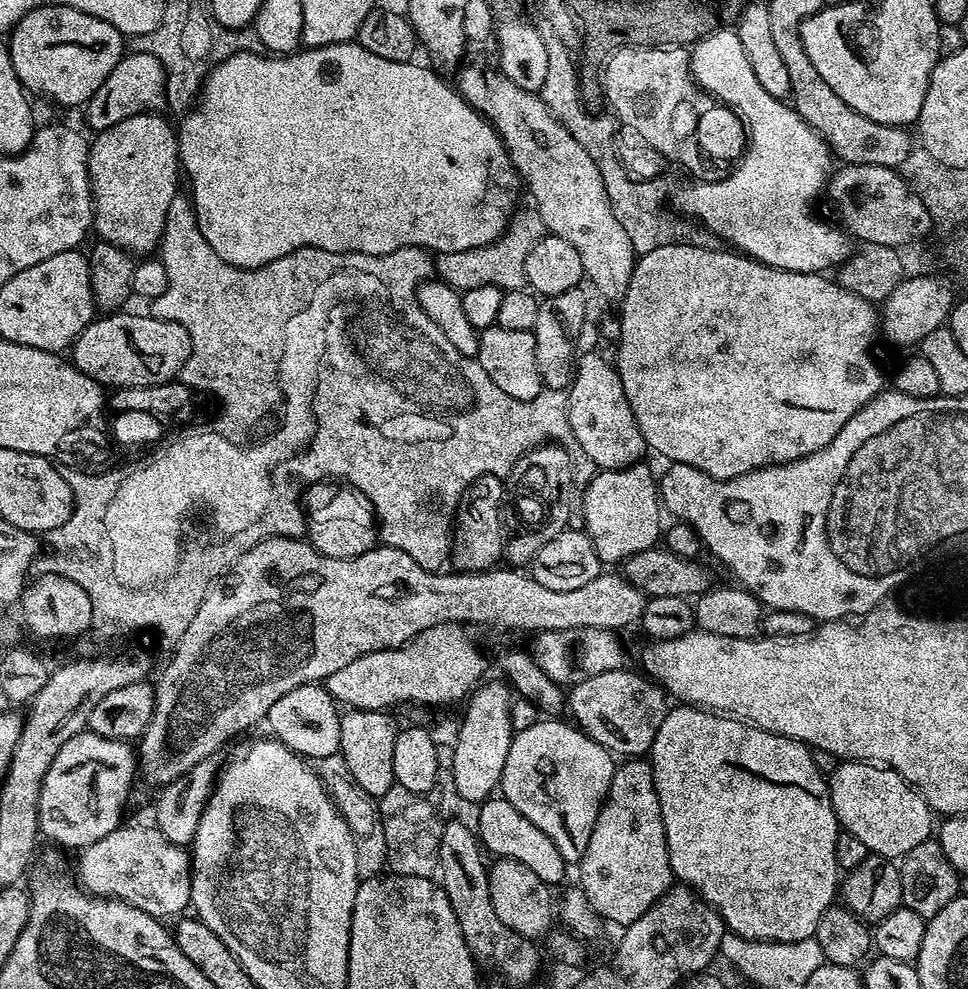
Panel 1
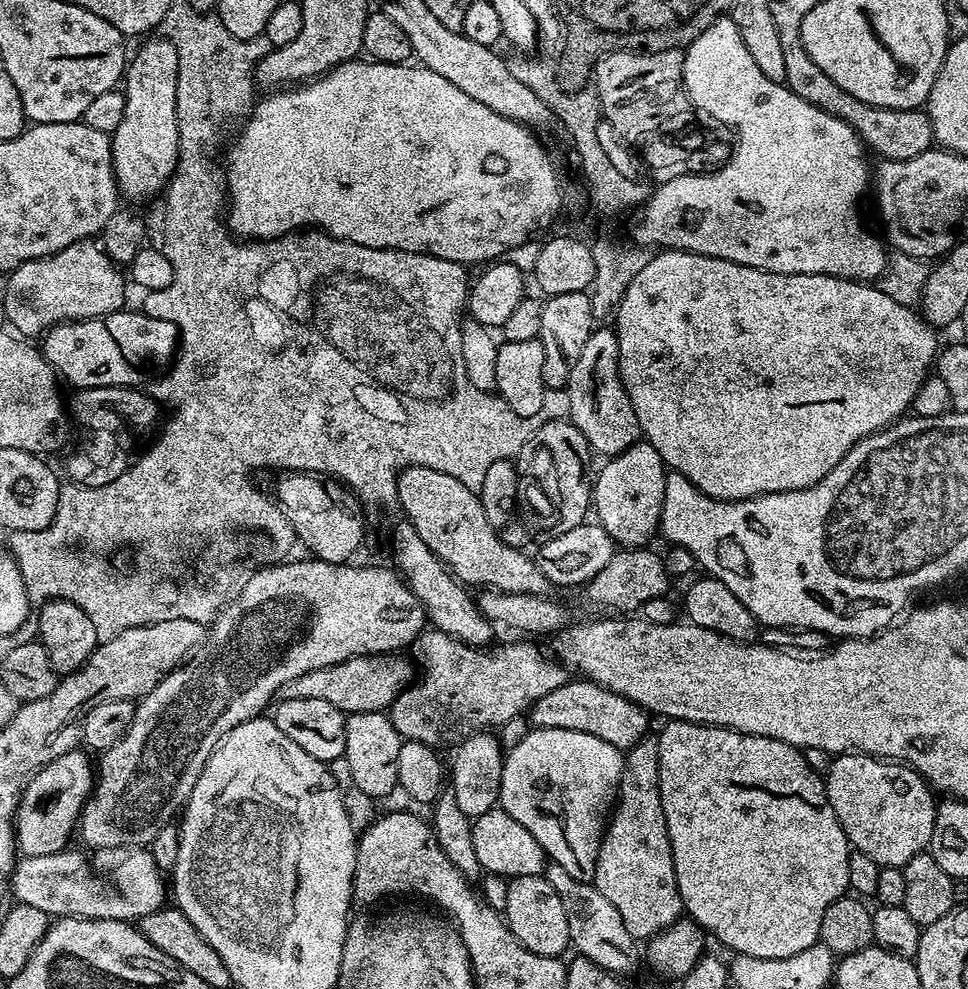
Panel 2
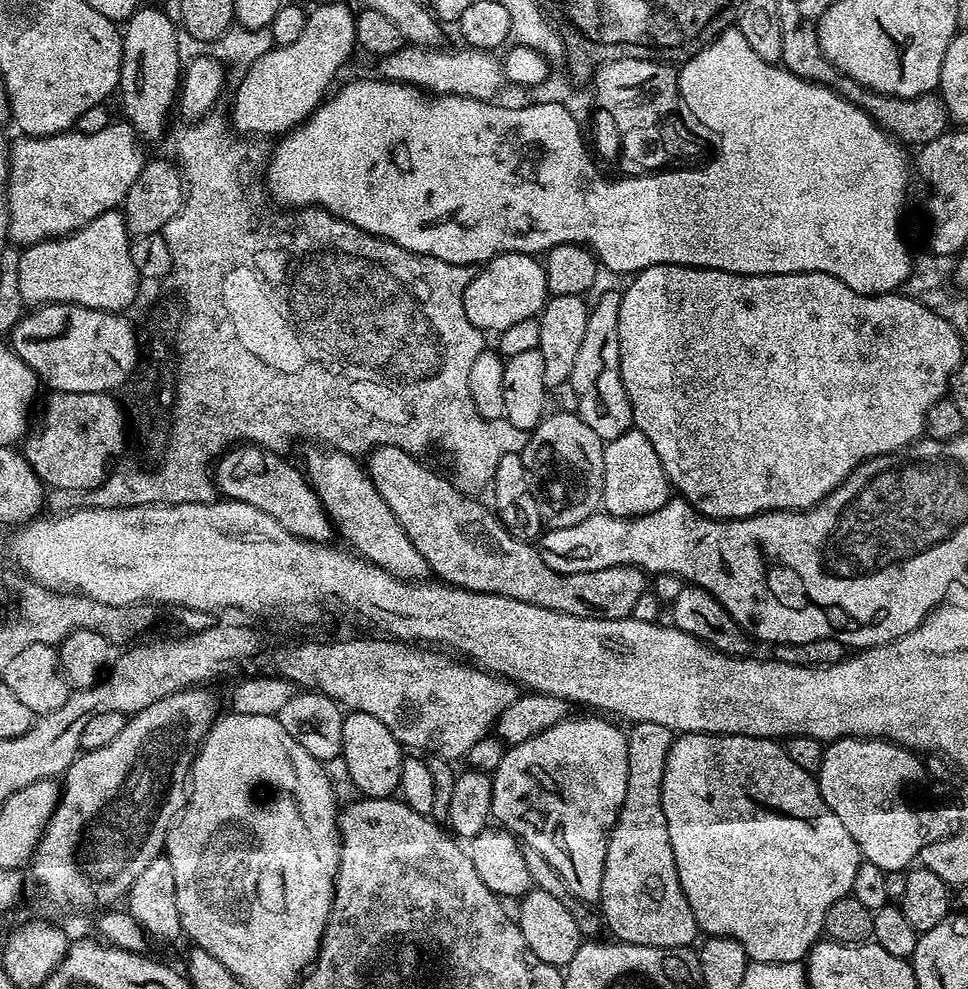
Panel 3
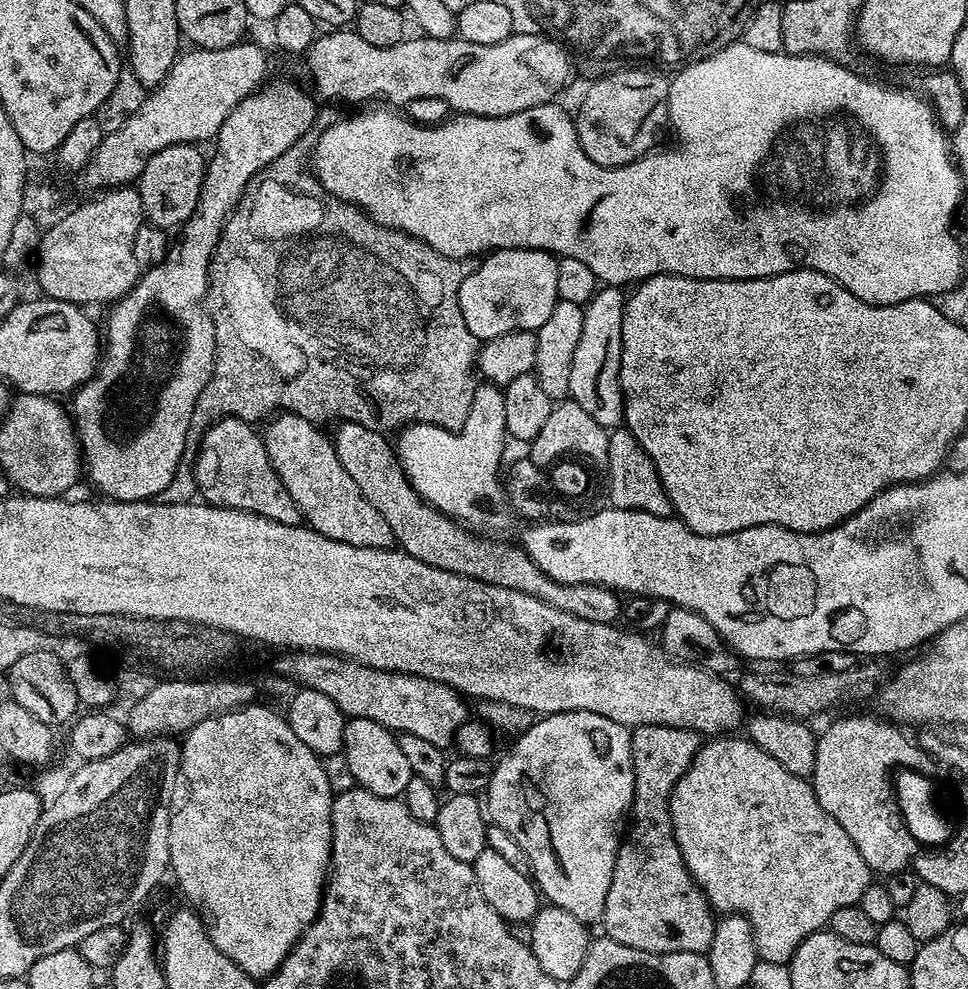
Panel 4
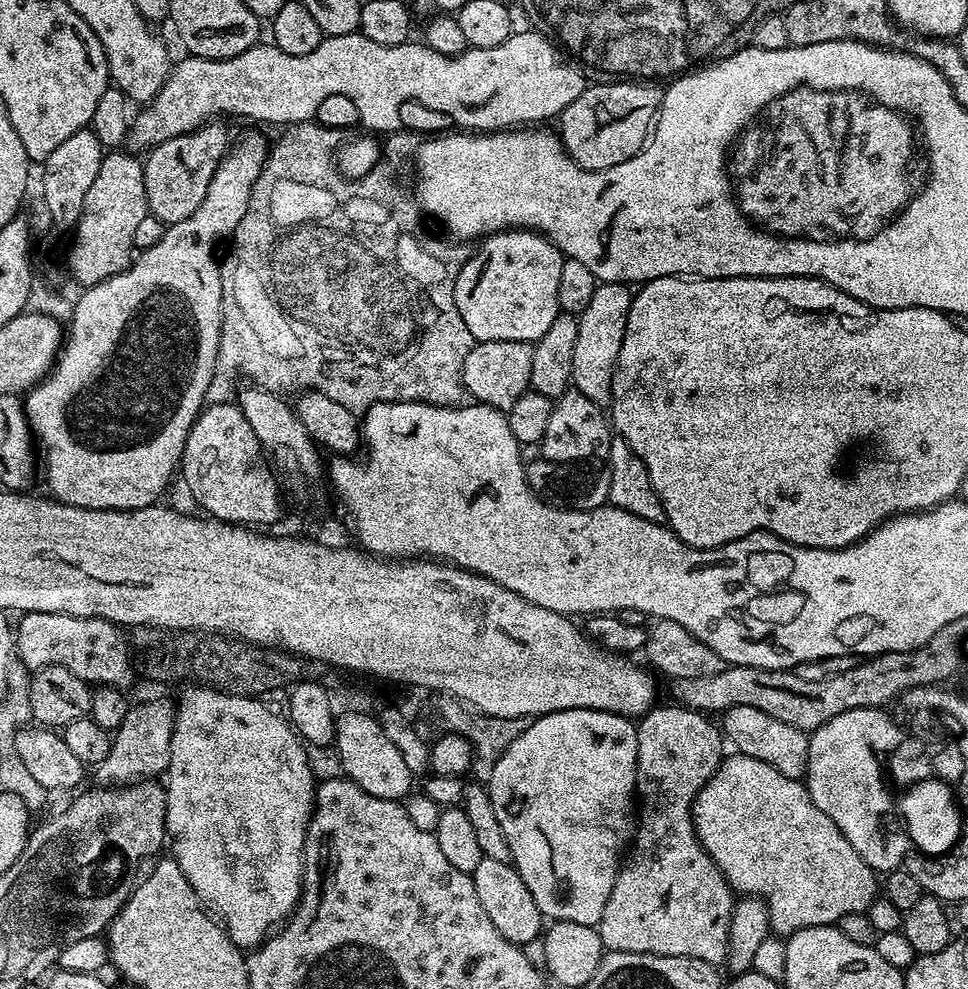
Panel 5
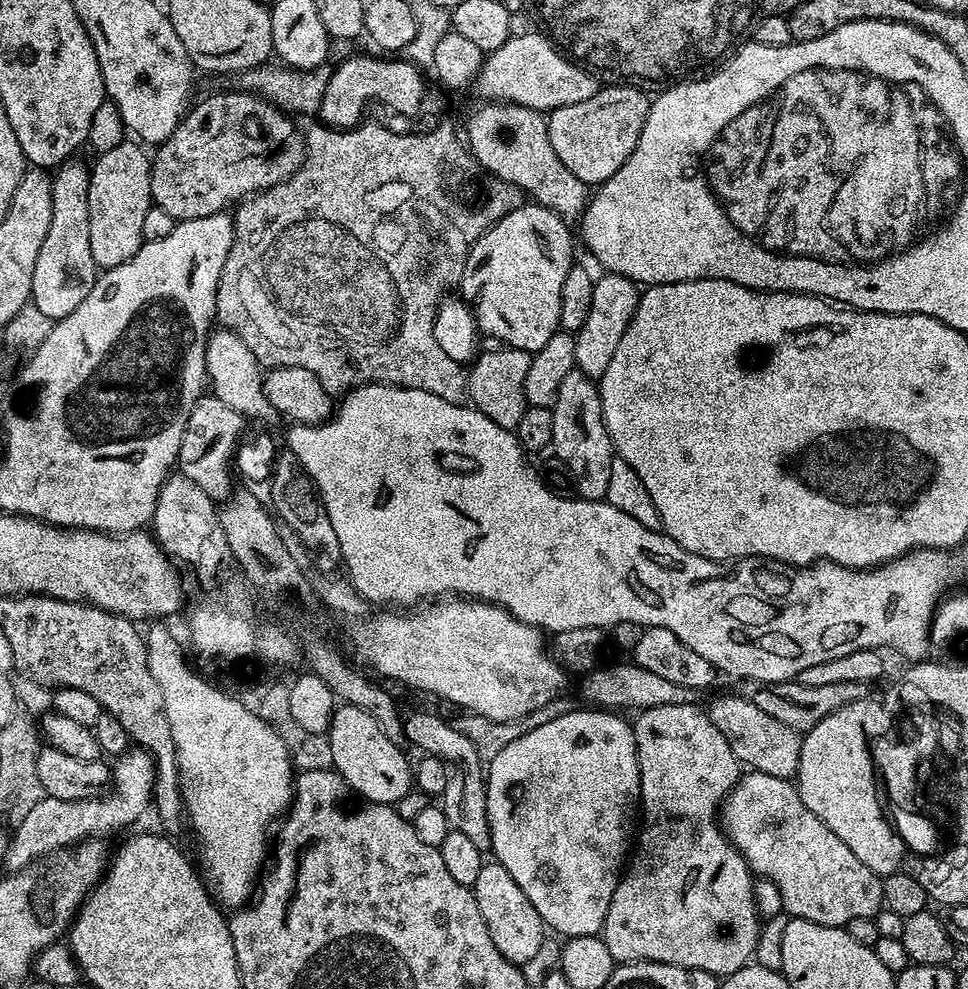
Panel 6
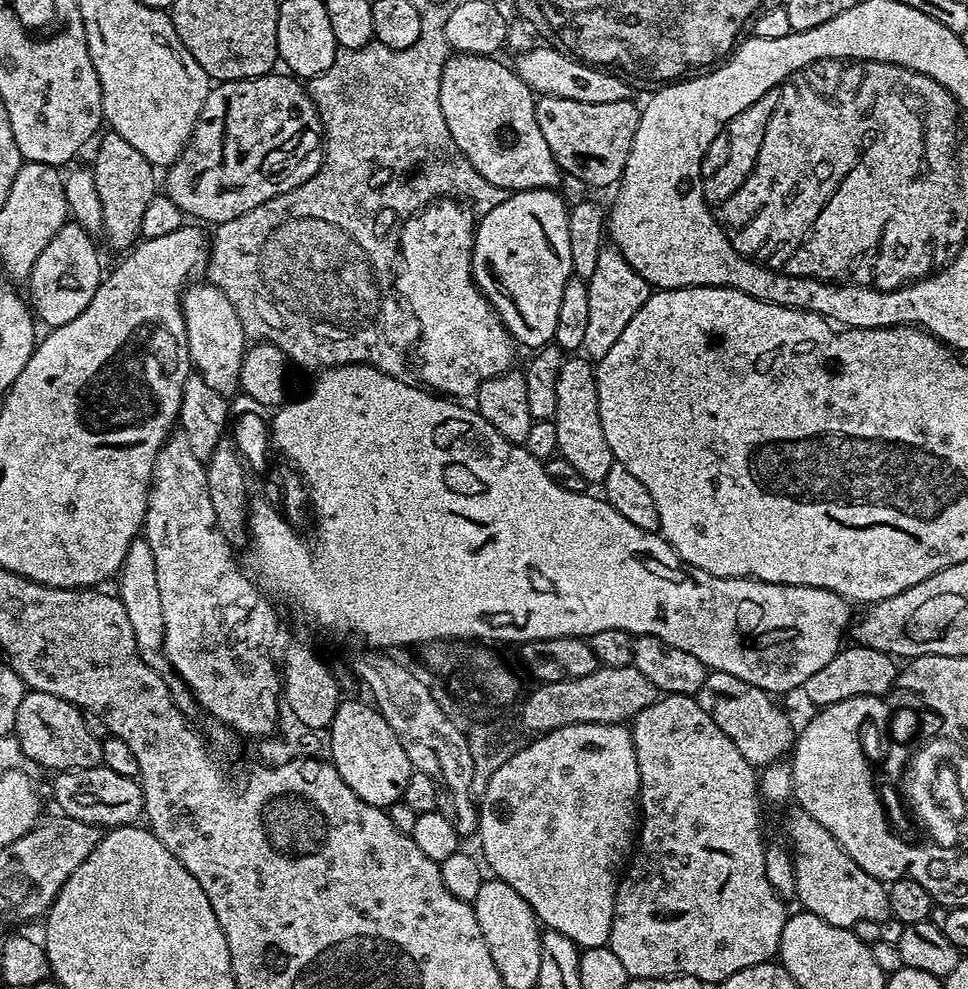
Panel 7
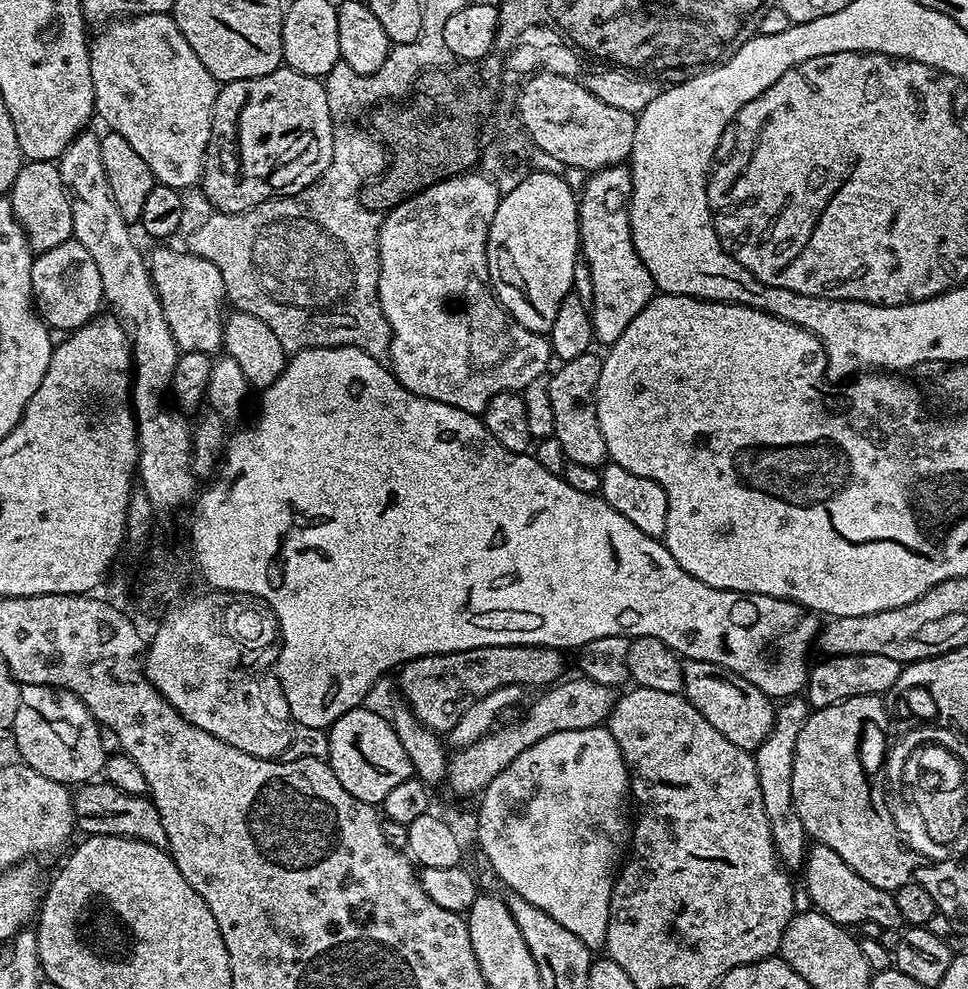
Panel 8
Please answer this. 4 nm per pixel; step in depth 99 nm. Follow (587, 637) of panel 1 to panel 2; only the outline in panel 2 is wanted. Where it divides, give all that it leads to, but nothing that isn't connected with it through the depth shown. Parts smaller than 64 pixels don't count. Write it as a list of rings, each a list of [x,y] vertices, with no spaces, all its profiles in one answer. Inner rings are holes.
[[[421,632],[412,641],[410,652],[416,655],[415,663],[418,668],[420,663],[424,673],[421,676],[419,673],[415,682],[400,691],[390,709],[392,725],[400,737],[422,742],[437,750],[443,749],[443,744],[455,746],[467,740],[473,732],[499,729],[500,725],[510,722],[510,718],[527,713],[537,698],[537,693],[532,692],[532,684],[537,684],[539,694],[550,694],[550,690],[558,690],[558,686],[568,683],[570,679],[569,673],[555,659],[547,660],[532,644],[504,644],[497,652],[492,651],[471,648],[444,632]]]

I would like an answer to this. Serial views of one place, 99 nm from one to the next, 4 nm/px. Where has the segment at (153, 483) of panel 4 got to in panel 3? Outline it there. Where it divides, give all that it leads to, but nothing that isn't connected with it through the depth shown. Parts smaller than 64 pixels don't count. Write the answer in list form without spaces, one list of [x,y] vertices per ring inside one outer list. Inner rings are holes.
[[[320,4],[316,9],[311,9],[306,18],[306,30],[302,30],[295,42],[290,42],[290,46],[269,47],[254,63],[243,69],[244,77],[241,78],[240,85],[236,88],[236,97],[232,100],[231,127],[236,127],[237,133],[248,138],[279,138],[285,132],[292,131],[303,124],[313,110],[320,107],[326,93],[333,87],[332,79],[339,74],[340,67],[351,58],[352,51],[355,53],[357,48],[356,12],[353,9],[348,9],[344,4]]]

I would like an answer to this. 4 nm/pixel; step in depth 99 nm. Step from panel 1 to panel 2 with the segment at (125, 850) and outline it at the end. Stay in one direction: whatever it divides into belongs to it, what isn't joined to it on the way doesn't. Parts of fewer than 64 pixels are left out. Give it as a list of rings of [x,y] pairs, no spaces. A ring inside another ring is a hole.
[[[136,846],[125,851],[120,861],[109,870],[105,876],[99,876],[92,869],[92,864],[83,856],[85,853],[65,850],[54,854],[41,856],[26,856],[19,859],[16,869],[12,872],[10,892],[16,895],[15,899],[26,906],[34,906],[42,910],[49,918],[61,916],[78,916],[86,920],[127,920],[139,921],[141,916],[154,914],[158,909],[165,907],[164,892],[166,896],[166,880],[162,877],[161,868],[156,865],[151,851]]]

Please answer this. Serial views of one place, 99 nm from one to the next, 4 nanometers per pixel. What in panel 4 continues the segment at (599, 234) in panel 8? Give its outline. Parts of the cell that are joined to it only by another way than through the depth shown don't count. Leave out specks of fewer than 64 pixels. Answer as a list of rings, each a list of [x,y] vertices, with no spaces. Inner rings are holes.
[[[620,286],[601,287],[584,305],[582,335],[578,338],[578,350],[574,350],[574,366],[570,366],[569,397],[609,430],[621,427],[624,418],[624,395],[620,389],[620,363],[622,362],[622,318],[626,292]]]

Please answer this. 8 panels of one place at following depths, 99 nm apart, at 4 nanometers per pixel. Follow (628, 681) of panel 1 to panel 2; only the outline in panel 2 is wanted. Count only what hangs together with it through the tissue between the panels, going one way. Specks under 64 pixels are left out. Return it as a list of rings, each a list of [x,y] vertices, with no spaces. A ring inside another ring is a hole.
[[[583,678],[569,679],[568,683],[558,686],[558,690],[550,690],[550,694],[539,694],[530,709],[532,728],[561,728],[562,730],[578,730],[582,734],[594,734],[594,738],[602,738],[602,742],[610,742],[610,746],[621,750],[633,748],[636,743],[649,735],[649,713],[630,702],[622,694],[604,688],[593,680]]]

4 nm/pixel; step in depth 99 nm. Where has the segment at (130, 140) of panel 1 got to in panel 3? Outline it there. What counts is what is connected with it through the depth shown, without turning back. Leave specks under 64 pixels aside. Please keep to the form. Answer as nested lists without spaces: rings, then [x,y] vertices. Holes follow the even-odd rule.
[[[163,7],[139,8],[128,17],[123,29],[122,66],[120,67],[120,87],[118,97],[124,103],[123,114],[133,130],[145,141],[156,140],[164,132],[168,111],[173,111],[178,100],[182,83],[182,60],[180,64],[180,40],[176,37],[178,24]]]

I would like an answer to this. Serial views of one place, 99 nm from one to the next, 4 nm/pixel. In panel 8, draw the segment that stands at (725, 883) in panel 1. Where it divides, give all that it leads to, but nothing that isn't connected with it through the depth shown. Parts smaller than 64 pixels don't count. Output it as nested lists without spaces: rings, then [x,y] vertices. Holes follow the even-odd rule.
[[[813,843],[809,847],[802,875],[808,896],[812,899],[811,907],[835,924],[859,926],[862,922],[878,922],[878,926],[883,928],[900,928],[904,924],[902,914],[898,914],[895,895],[878,886],[870,886],[866,878],[854,874],[854,870],[850,870],[850,866],[830,850],[830,846]]]

